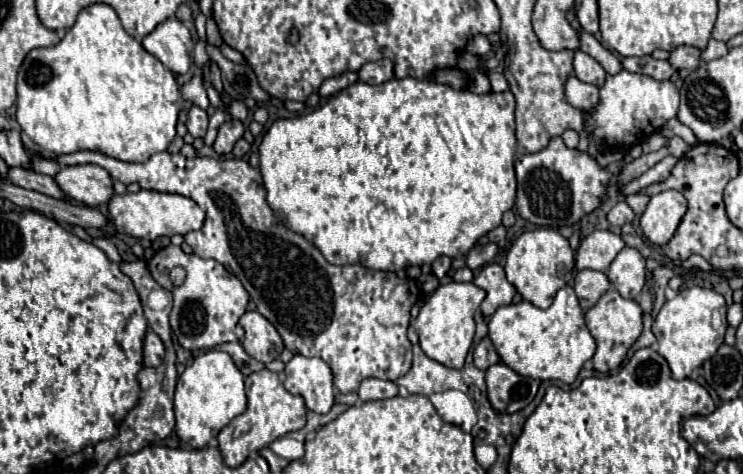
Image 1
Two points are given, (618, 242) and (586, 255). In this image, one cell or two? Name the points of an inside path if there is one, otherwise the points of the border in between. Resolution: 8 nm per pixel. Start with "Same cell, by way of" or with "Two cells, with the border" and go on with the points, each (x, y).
Same cell, by way of (599, 243)

